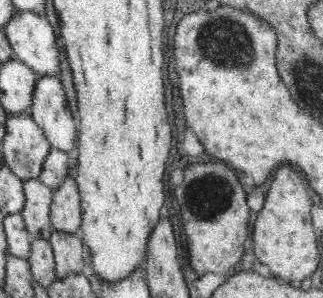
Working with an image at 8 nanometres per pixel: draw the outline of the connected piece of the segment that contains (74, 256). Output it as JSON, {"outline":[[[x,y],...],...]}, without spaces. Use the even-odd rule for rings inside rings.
{"outline":[[[52,230],[49,243],[55,256],[56,276],[65,277],[68,273],[87,271],[85,246],[75,234]]]}

